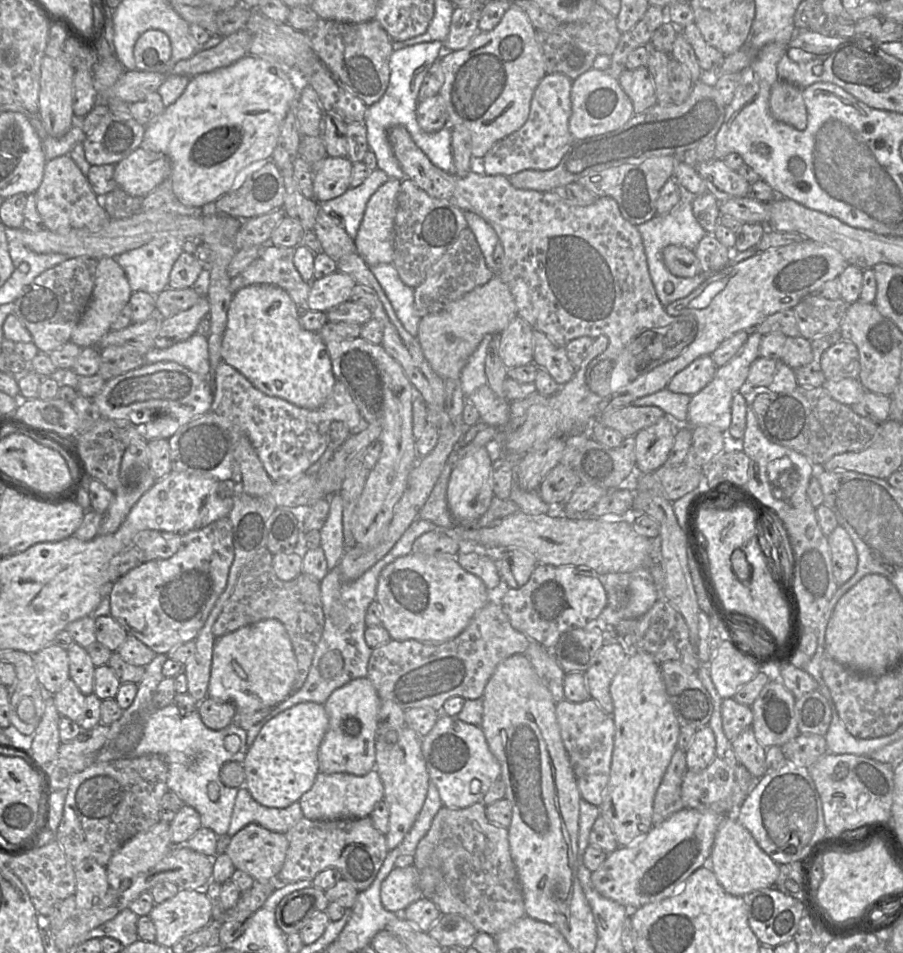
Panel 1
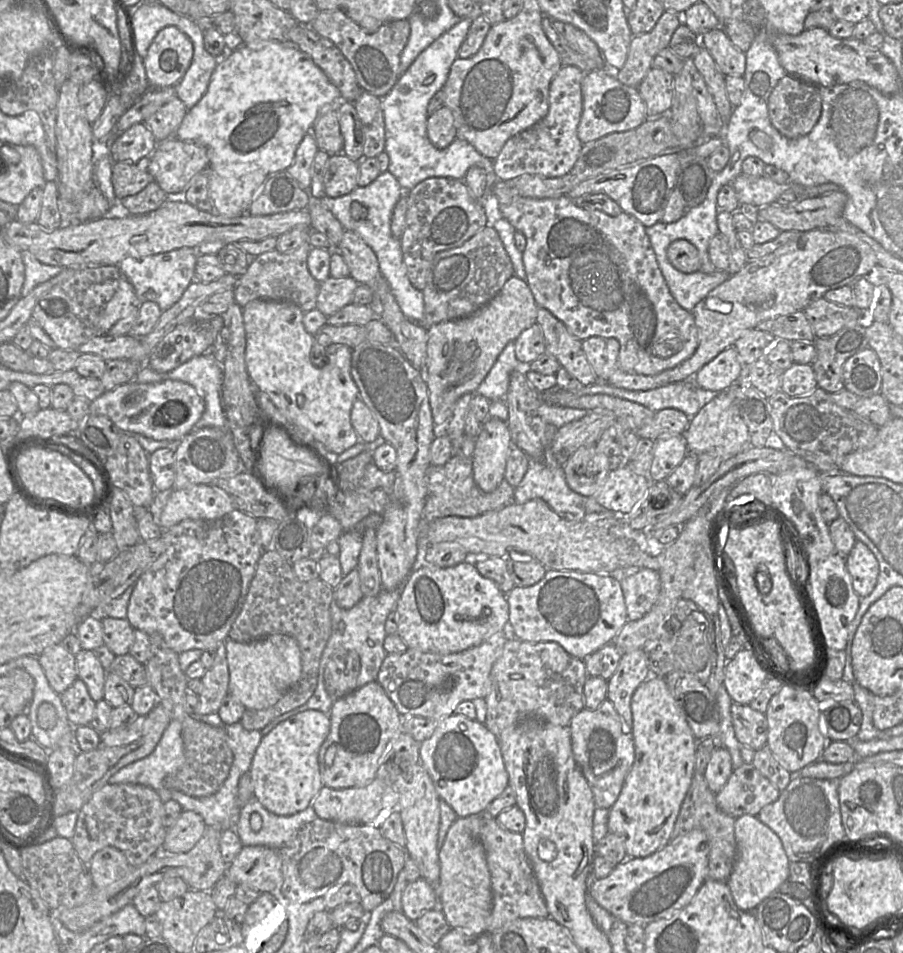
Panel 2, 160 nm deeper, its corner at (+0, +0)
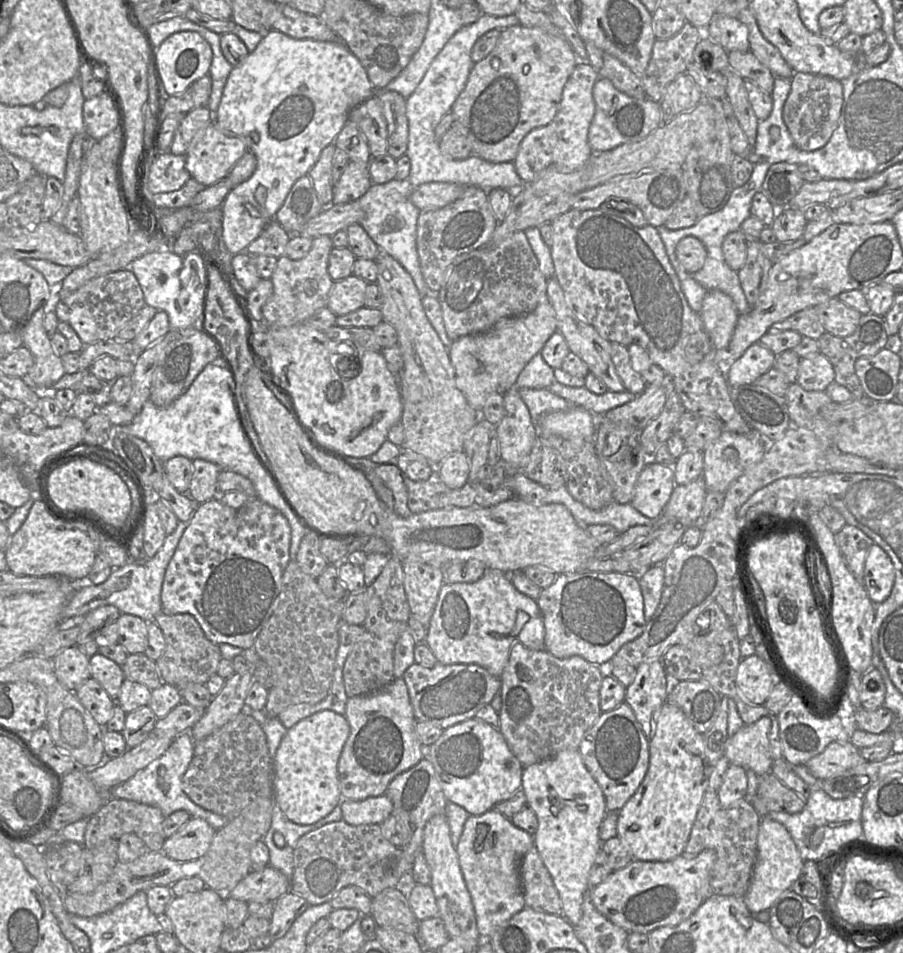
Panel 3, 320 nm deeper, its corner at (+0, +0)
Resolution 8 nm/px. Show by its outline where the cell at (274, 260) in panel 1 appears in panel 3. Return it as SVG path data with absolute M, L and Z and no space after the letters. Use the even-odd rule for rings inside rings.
M331 236L312 239L312 246L305 257L292 260L286 256L278 258L276 269L270 280L273 293L262 307L262 317L268 326L293 326L304 323L317 310L325 307L334 283L328 273L328 260L333 249Z

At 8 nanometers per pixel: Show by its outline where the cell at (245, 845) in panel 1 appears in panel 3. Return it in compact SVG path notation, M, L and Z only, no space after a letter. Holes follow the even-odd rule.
M268 865L250 871L232 890L225 894L246 903L275 902L290 891L290 880L279 870Z

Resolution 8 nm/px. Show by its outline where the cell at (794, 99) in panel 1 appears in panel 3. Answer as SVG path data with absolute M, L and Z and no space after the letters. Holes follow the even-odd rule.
M795 72L791 90L783 106L783 120L795 146L804 151L822 148L830 140L838 126L843 105L843 86L832 77Z

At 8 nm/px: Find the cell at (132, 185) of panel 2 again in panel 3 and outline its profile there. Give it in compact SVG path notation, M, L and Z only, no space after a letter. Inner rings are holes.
M169 151L154 156L148 170L144 170L142 188L152 194L180 189L191 177L185 168L185 157Z

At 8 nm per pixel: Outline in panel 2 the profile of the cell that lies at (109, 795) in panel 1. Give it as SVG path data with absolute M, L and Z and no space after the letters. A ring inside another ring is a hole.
M110 784L93 793L90 800L78 811L75 832L71 842L87 867L93 856L107 847L119 849L134 868L159 854L167 829L163 825L164 802L158 793L141 784Z

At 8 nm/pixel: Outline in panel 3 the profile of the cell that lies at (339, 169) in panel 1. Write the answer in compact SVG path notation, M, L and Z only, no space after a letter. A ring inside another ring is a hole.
M350 159L333 189L333 204L345 204L362 197L373 185L368 164Z

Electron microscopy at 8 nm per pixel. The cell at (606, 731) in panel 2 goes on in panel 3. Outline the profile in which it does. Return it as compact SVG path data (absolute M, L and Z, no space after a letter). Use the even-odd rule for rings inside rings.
M621 703L613 710L602 712L595 724L584 734L578 751L593 778L603 791L606 810L619 811L637 791L649 767L649 739L644 734L632 708Z

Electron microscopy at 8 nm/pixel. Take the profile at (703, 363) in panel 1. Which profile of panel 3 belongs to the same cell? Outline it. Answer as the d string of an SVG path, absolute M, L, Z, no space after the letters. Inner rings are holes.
M761 343L752 344L727 372L726 379L729 385L754 383L757 378L774 367L776 356Z

